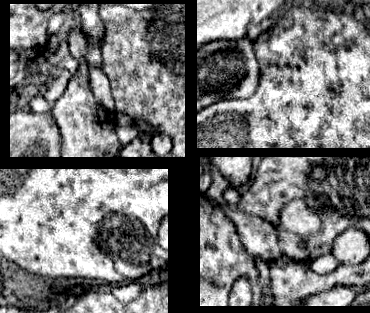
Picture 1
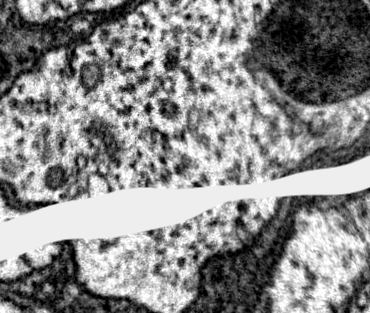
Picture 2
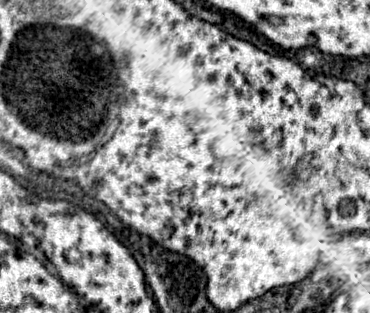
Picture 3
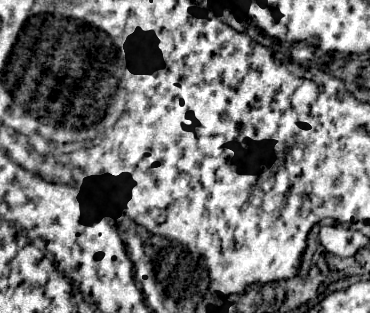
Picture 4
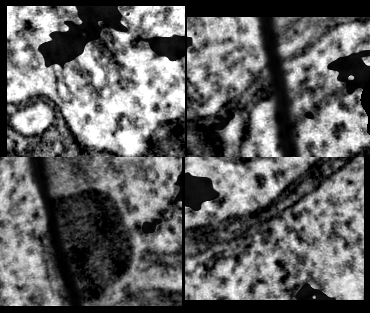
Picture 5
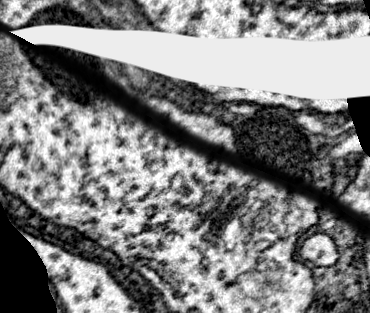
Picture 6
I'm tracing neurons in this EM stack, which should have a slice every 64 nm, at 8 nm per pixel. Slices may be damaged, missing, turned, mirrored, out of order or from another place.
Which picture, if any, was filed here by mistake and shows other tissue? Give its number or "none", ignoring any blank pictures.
1

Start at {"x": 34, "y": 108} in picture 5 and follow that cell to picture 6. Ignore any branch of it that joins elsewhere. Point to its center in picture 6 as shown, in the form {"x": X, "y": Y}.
{"x": 319, "y": 249}

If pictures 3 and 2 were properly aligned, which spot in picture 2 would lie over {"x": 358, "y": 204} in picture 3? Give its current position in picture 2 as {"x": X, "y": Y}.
{"x": 43, "y": 177}

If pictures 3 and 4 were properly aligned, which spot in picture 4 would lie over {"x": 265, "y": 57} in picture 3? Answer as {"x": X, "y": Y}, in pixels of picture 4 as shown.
{"x": 258, "y": 48}

